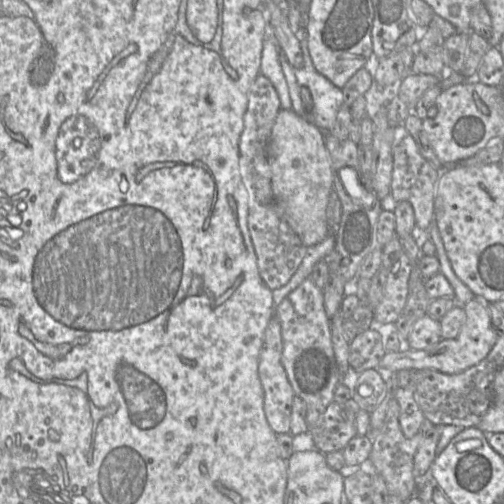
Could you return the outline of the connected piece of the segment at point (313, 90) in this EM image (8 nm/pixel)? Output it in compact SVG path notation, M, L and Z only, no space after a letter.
M300 21L303 29L298 29L296 36L301 45L304 65L302 68L293 68L297 82L301 87L308 87L313 106L309 112L309 119L322 131L329 132L333 127L337 113L343 104L342 89L335 86L328 78L320 74L314 67L308 49L308 22Z

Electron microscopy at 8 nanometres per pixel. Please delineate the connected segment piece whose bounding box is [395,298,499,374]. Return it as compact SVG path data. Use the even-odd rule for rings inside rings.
M473 299L463 305L466 321L456 338L443 339L431 350L400 350L401 362L395 367L395 372L404 369L433 369L446 374L458 374L480 363L491 351L499 335L491 324L489 310L481 299Z

